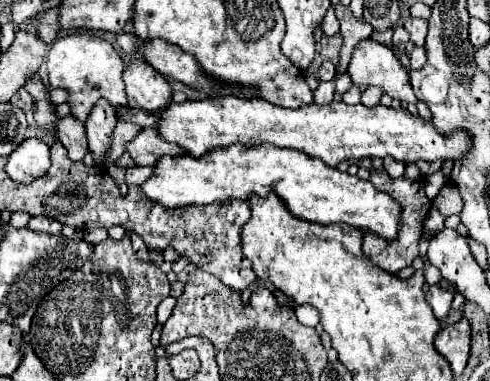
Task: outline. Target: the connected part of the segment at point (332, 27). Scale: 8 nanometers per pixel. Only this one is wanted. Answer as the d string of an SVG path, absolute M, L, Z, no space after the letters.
M333 7L329 8L322 21L322 30L324 36L333 36L339 31L340 24L335 15Z

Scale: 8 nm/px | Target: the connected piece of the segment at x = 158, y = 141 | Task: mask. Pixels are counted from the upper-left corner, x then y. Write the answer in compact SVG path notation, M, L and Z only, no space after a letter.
M145 128L143 132L139 132L139 136L127 144L127 152L131 154L131 158L139 164L139 166L155 166L155 160L159 160L159 156L181 156L185 154L177 144L165 142L157 128Z

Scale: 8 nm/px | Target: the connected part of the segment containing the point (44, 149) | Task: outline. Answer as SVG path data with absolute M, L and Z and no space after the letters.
M29 138L9 156L5 172L19 184L31 184L39 176L45 176L49 164L49 146L39 138Z

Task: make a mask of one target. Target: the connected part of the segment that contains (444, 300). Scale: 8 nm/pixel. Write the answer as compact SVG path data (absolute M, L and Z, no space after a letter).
M431 286L429 292L425 294L425 300L429 302L429 306L433 308L433 314L437 320L443 320L451 308L453 302L453 294L441 286Z

